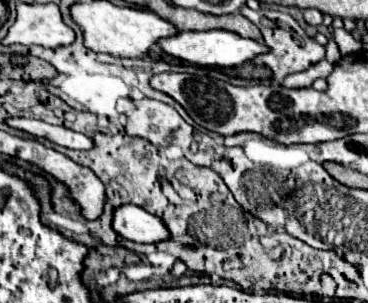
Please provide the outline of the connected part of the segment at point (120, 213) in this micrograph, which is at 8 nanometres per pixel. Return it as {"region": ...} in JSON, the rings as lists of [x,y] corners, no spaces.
{"region":[[[122,204],[112,212],[112,230],[132,242],[160,242],[168,238],[168,230],[158,216],[148,214],[140,206]]]}

